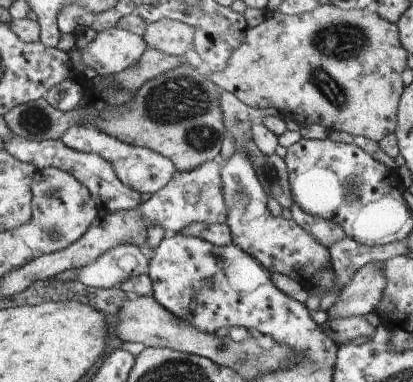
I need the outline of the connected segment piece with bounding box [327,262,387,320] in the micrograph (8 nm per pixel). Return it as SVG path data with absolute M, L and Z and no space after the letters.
M370 262L362 266L351 282L341 289L335 304L327 312L329 320L362 317L376 312L387 284L377 264Z

